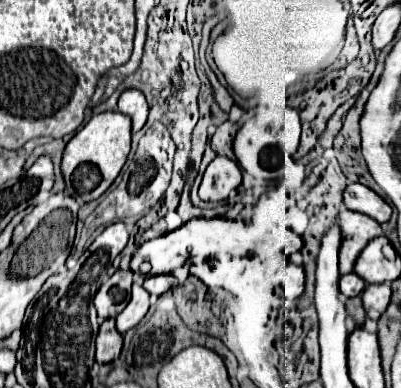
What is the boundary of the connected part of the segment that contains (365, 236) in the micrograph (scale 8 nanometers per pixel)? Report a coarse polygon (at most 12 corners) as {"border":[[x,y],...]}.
{"border":[[352,210],[338,212],[340,274],[350,274],[382,226]]}

